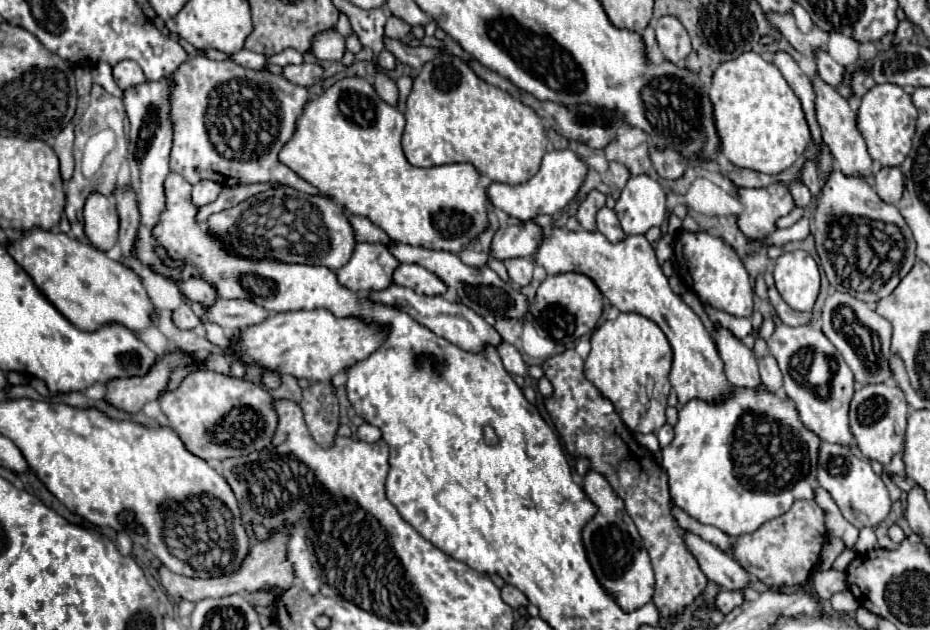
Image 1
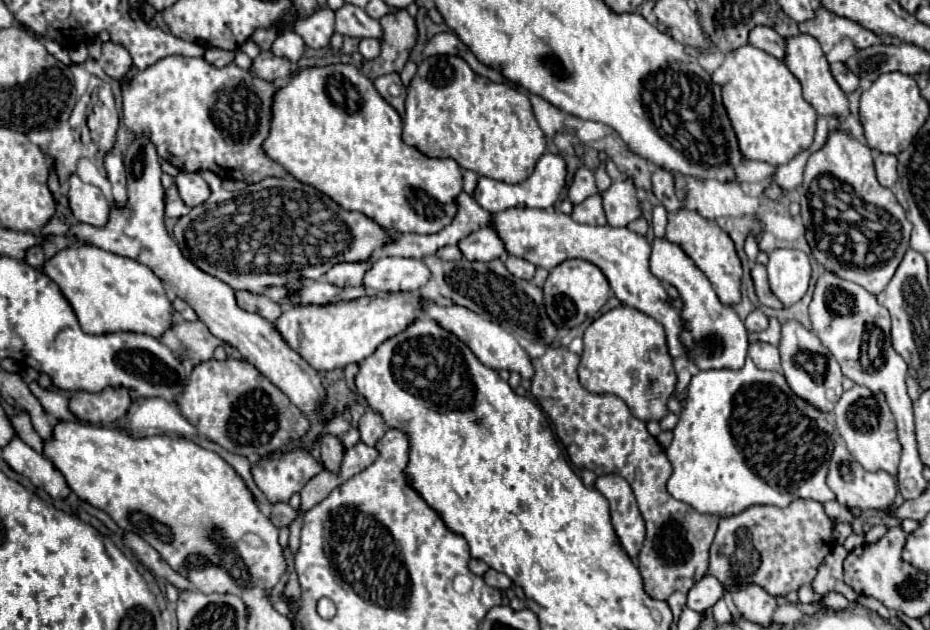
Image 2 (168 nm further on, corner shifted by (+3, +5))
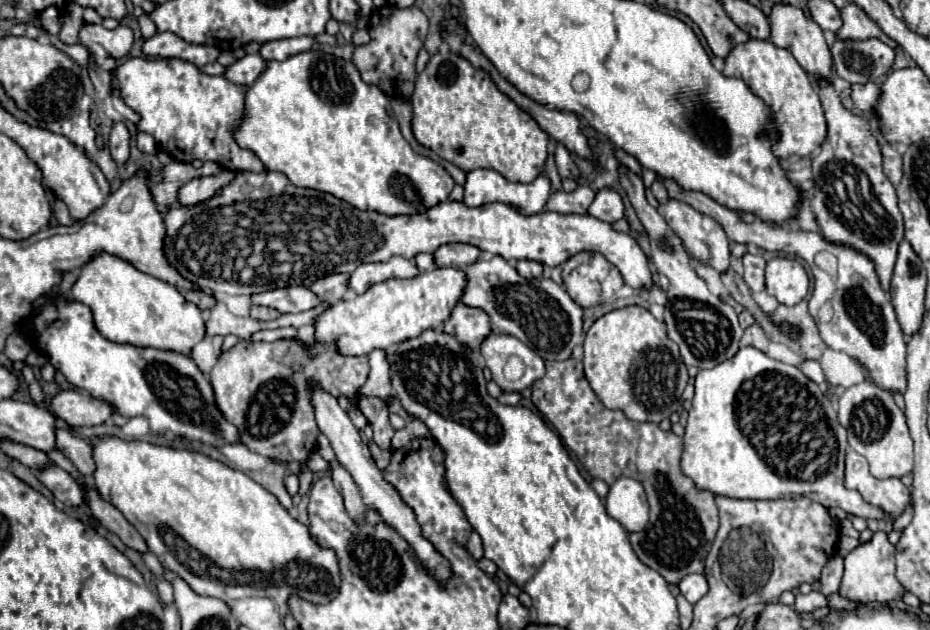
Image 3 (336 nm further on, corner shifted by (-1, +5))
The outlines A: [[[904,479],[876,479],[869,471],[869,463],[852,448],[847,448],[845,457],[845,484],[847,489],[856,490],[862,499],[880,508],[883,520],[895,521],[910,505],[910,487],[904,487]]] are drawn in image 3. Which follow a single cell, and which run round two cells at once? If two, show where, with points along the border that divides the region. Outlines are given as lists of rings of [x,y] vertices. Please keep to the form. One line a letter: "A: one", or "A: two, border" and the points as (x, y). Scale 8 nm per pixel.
A: one

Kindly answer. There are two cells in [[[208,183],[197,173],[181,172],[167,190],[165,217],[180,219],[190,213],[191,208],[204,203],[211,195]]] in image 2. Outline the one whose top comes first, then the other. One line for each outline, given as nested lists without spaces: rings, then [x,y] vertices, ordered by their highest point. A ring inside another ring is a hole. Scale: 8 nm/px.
[[[181,172],[174,180],[180,200],[188,207],[193,208],[209,199],[211,189],[208,183],[197,173]]]
[[[172,184],[169,190],[167,190],[165,199],[165,217],[180,219],[180,217],[188,215],[190,210],[191,208],[180,200],[177,187],[175,187],[175,184]]]

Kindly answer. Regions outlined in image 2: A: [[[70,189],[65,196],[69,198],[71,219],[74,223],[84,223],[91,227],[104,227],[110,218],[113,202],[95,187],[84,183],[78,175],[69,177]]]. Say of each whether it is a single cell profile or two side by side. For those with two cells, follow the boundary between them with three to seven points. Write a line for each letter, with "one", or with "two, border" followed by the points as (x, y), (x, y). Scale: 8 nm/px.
A: one

